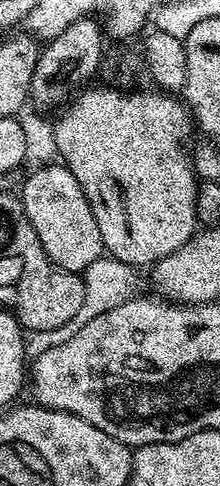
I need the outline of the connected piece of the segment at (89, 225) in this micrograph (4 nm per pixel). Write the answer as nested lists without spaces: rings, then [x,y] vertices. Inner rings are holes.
[[[64,163],[49,164],[31,173],[19,191],[19,199],[31,226],[35,226],[35,234],[39,234],[47,258],[55,267],[81,274],[103,256],[99,222],[91,214],[83,186],[79,186],[75,174]]]

